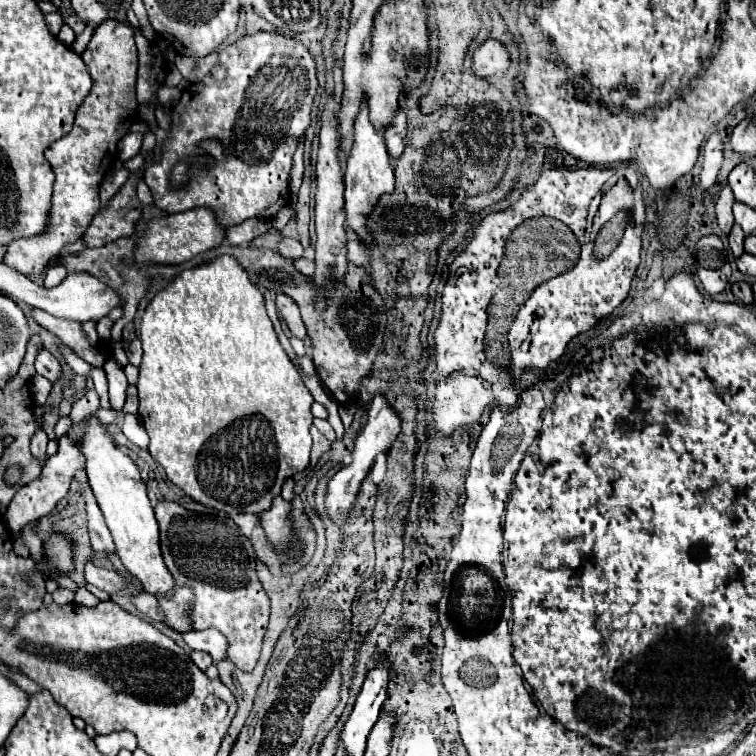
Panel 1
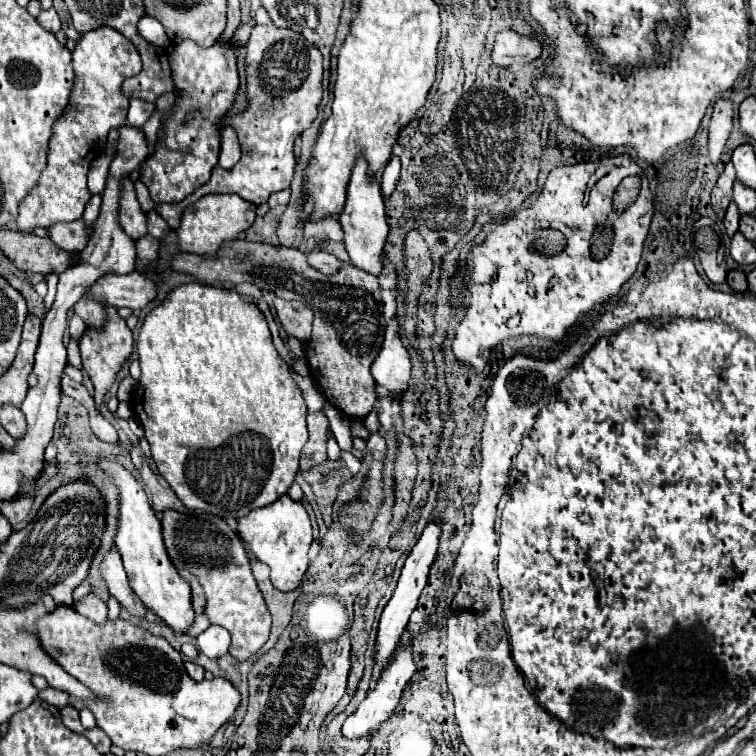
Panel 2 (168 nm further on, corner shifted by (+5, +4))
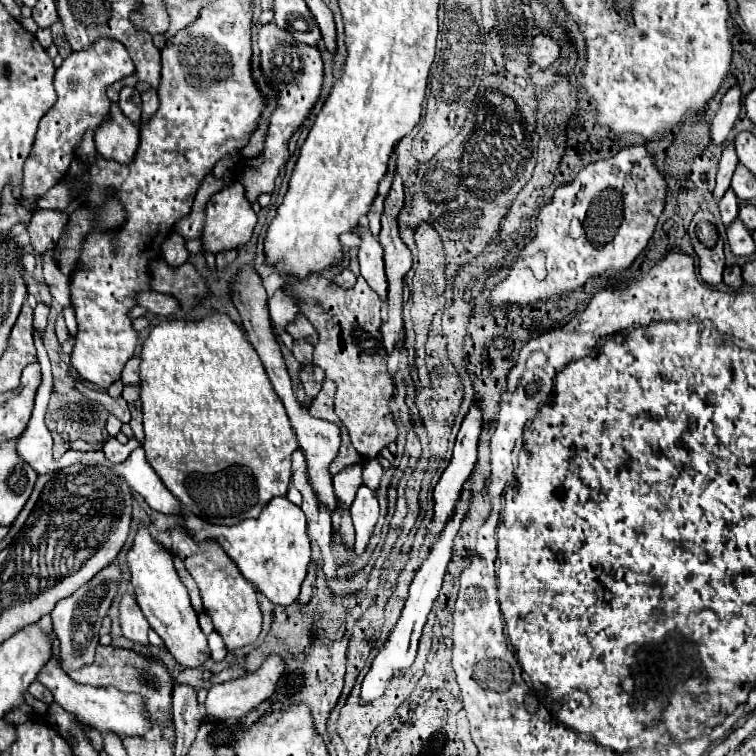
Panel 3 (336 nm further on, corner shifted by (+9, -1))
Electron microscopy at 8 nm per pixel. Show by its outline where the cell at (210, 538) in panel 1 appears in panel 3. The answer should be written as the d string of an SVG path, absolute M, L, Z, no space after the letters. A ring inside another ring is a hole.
M173 530L171 542L173 542L171 550L185 562L185 568L197 582L205 612L211 616L215 630L225 640L227 650L233 652L253 644L261 632L261 608L257 602L255 588L241 576L235 562L225 554L225 550L217 542L205 540L199 546L185 530Z

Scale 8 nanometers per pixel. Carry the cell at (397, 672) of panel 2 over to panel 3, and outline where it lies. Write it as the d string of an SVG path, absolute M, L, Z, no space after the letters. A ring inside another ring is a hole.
M467 478L465 484L463 484L463 488L461 488L461 494L459 494L459 498L457 498L457 506L455 506L455 510L453 510L449 522L445 524L445 528L441 530L439 538L437 538L437 540L433 542L433 546L429 548L429 554L427 554L425 560L421 562L421 566L419 566L419 570L417 570L417 574L415 574L415 578L413 578L413 582L411 582L407 604L405 604L405 608L403 608L403 614L401 614L397 626L395 626L393 632L391 632L391 638L387 640L387 644L383 646L383 650L377 654L377 658L375 658L375 662L373 662L373 666L371 666L371 670L369 670L369 674L367 674L365 680L363 680L361 698L363 698L365 702L371 702L371 700L379 698L379 696L385 692L385 688L387 688L387 684L389 684L389 680L391 680L391 676L393 676L395 670L405 670L405 668L409 668L409 666L413 664L415 652L417 652L417 642L419 642L419 636L421 636L421 628L425 626L427 614L431 612L431 606L433 606L433 602L435 602L435 598L437 598L437 594L439 594L439 590L441 590L441 582L443 582L447 564L449 564L451 554L453 554L453 540L455 540L457 532L459 532L459 524L463 522L463 518L465 518L465 514L467 514L469 502L471 502L471 482L469 482L469 478Z

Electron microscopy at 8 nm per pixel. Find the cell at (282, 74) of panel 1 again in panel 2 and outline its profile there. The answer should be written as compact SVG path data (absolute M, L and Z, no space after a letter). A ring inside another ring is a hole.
M273 23L255 25L245 45L245 75L247 75L247 107L225 125L235 129L241 145L241 159L233 169L215 167L211 179L181 203L157 203L155 211L177 229L183 209L209 193L235 193L253 205L267 203L271 193L283 191L291 185L295 171L293 141L301 135L317 117L317 105L321 101L321 75L323 57L315 45L303 39L293 29L283 29Z

